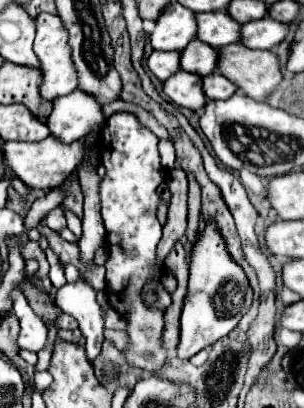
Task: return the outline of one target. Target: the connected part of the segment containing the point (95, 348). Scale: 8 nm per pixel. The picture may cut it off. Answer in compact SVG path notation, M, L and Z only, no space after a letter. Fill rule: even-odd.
M84 274L76 282L68 282L56 290L56 306L74 316L80 324L80 332L86 338L86 356L92 362L100 354L104 342L104 318L100 304L96 302L96 290L86 282Z

